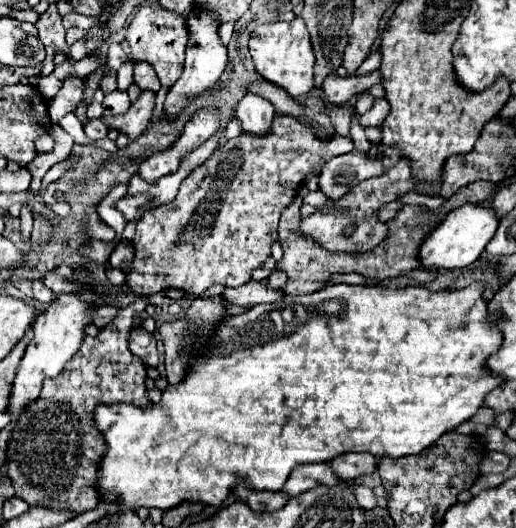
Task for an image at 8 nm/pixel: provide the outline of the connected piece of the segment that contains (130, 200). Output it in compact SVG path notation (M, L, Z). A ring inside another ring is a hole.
M125 196L117 202L117 208L125 214L127 220L135 220L137 218L137 208L143 206L149 200L149 196Z

